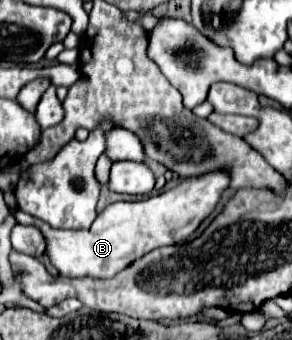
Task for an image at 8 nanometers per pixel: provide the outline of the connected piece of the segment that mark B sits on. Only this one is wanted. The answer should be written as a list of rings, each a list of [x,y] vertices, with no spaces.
[[[214,171],[202,177],[184,179],[178,187],[162,191],[160,195],[152,195],[140,201],[116,201],[108,205],[88,229],[78,231],[62,231],[52,229],[44,221],[30,217],[24,211],[16,211],[18,223],[36,225],[46,237],[46,251],[52,259],[52,265],[60,275],[66,277],[114,277],[118,271],[128,267],[132,261],[150,253],[156,247],[176,245],[188,239],[196,227],[202,223],[206,215],[210,215],[220,199],[220,193],[228,187],[228,175],[222,171]]]

